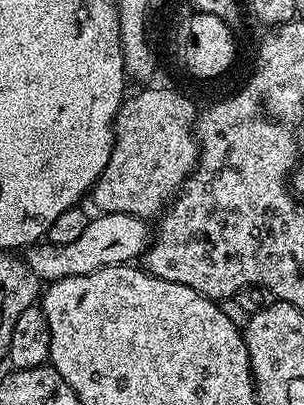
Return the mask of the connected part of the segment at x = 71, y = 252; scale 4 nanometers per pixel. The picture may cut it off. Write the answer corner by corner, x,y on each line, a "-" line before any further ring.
105,214
93,217
88,223
86,232
65,246
56,246
47,240
27,247
26,261
32,270
45,283
51,284
60,278
82,276
98,272
107,266
123,266
139,259
150,245
149,223
132,214

